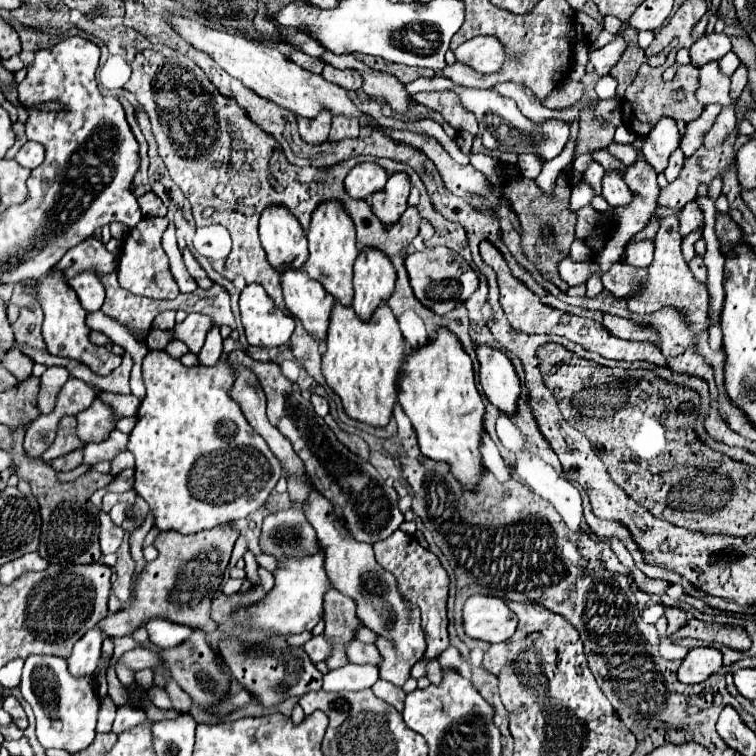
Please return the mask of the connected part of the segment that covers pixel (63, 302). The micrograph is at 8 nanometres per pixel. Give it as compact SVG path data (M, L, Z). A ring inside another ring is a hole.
M61 273L45 275L41 281L37 281L35 287L29 287L29 291L37 295L37 299L45 311L41 335L43 335L43 341L47 345L47 353L81 361L83 365L87 365L97 375L109 375L121 363L119 355L113 355L109 349L97 347L89 341L89 327L85 323L87 311L81 307L75 291L71 291L71 287L67 285L67 281Z

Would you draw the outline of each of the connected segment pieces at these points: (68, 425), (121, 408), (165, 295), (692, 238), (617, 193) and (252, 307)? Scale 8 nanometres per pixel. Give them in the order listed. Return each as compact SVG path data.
M63 417L57 429L57 437L53 445L43 453L43 461L52 461L55 457L63 457L75 449L81 449L83 443L77 439L77 421L75 417Z
M99 393L99 399L103 403L109 403L109 407L113 407L113 411L117 413L129 413L135 415L139 409L139 399L135 395L113 395L113 393Z
M143 217L141 223L129 231L117 259L117 277L123 289L153 299L175 299L179 295L179 287L169 273L167 255L161 247L161 235L167 223L169 223L167 217Z
M695 231L695 233L691 233L683 239L683 243L681 243L681 251L683 251L683 257L687 259L687 263L695 257L695 249L694 244L697 239L701 239L701 231Z
M607 171L603 177L603 197L605 201L617 209L617 207L625 207L631 203L633 195L629 191L629 187L625 185L623 177L617 171Z
M257 283L247 285L239 297L241 323L249 345L279 347L285 345L295 329L295 321L279 311Z

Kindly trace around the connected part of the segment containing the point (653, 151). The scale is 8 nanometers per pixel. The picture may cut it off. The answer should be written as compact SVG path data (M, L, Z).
M665 117L647 135L647 139L641 147L643 159L653 167L655 173L663 173L667 169L669 155L679 147L679 141L681 141L681 137L679 137L675 121Z

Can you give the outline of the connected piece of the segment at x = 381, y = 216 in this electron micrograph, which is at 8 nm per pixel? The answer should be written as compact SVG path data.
M395 173L389 177L383 191L371 195L369 203L373 207L373 213L383 223L383 227L391 227L397 223L397 219L407 209L407 197L409 197L411 183L405 173Z

